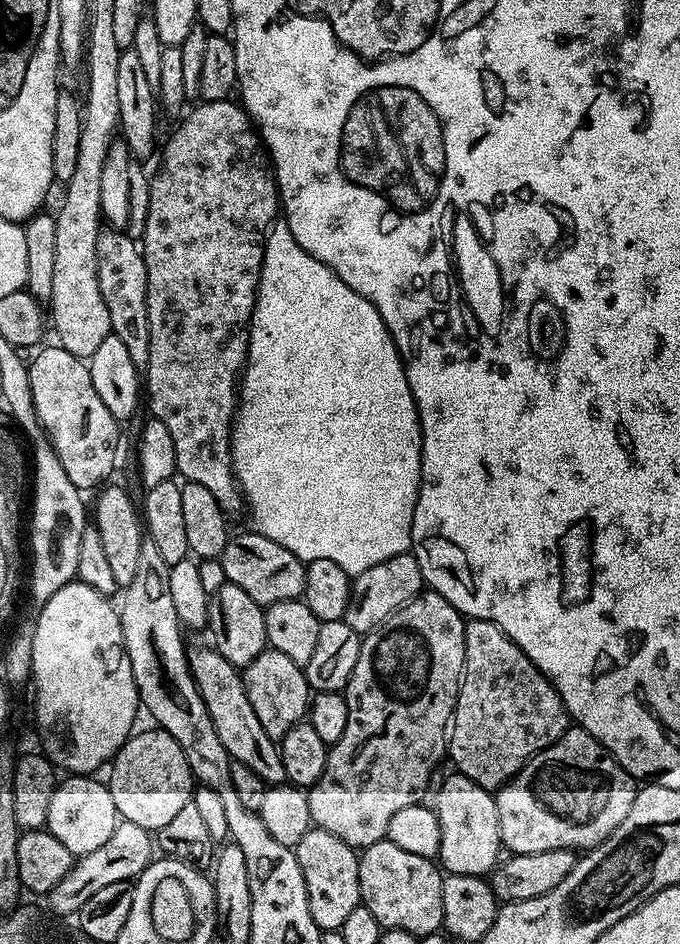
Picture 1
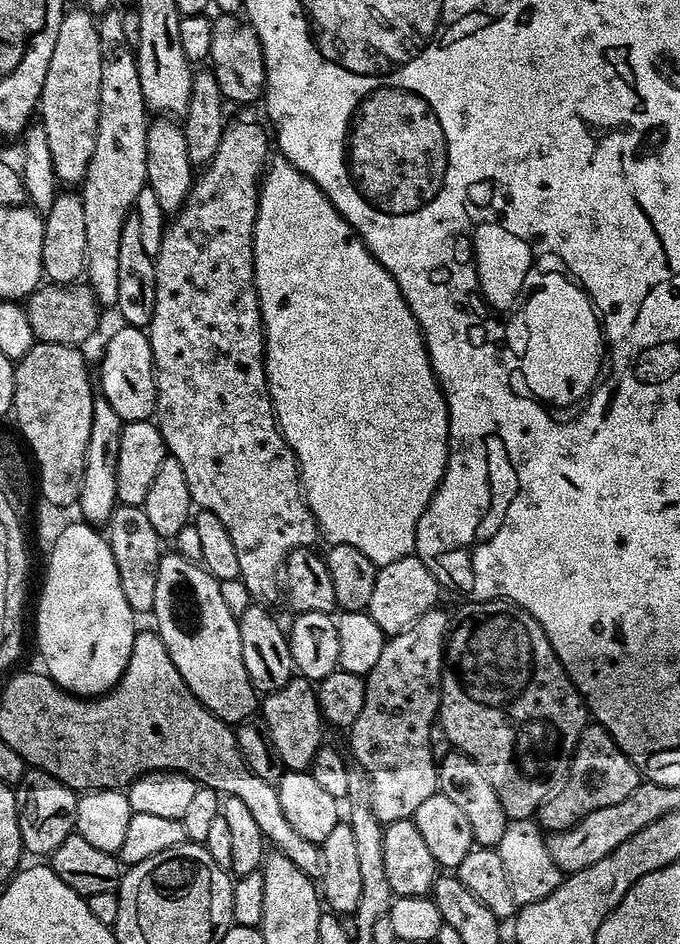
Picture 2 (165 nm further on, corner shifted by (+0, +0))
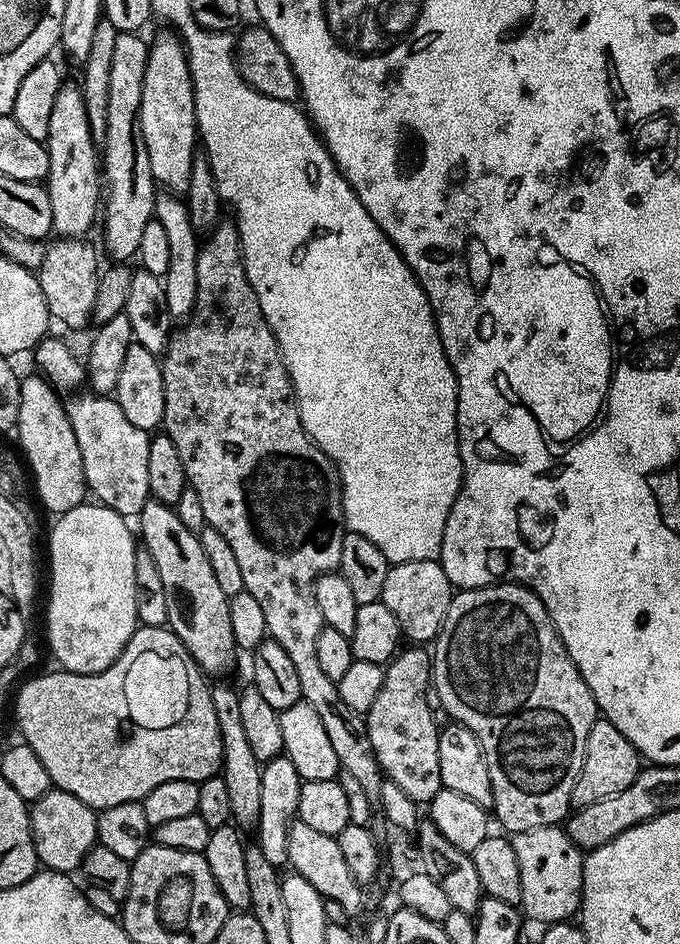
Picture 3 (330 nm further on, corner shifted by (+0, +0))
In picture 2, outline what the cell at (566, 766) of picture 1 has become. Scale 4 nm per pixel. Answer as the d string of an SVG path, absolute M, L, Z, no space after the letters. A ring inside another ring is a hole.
M592 722L585 727L576 744L576 755L562 783L541 804L538 811L540 827L549 833L573 828L580 819L602 806L614 806L622 798L630 798L642 777L631 758L614 742L612 735L601 724Z

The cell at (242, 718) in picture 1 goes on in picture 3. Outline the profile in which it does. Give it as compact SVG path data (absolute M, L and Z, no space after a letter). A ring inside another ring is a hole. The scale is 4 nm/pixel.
M149 499L147 506L141 510L138 517L138 523L140 523L140 532L138 528L138 536L142 539L142 546L147 552L152 555L154 562L158 566L158 575L162 577L162 586L166 590L166 614L168 615L167 627L171 628L172 633L182 641L184 644L185 653L190 657L191 663L195 664L200 669L201 673L209 674L208 672L224 672L232 664L232 652L236 648L236 639L234 638L234 630L230 630L230 606L228 601L230 597L221 590L218 586L218 582L214 578L214 570L210 570L210 562L206 562L206 554L202 550L200 545L200 538L197 533L191 532L186 526L182 526L182 522L178 518L175 507L159 504L158 501Z

